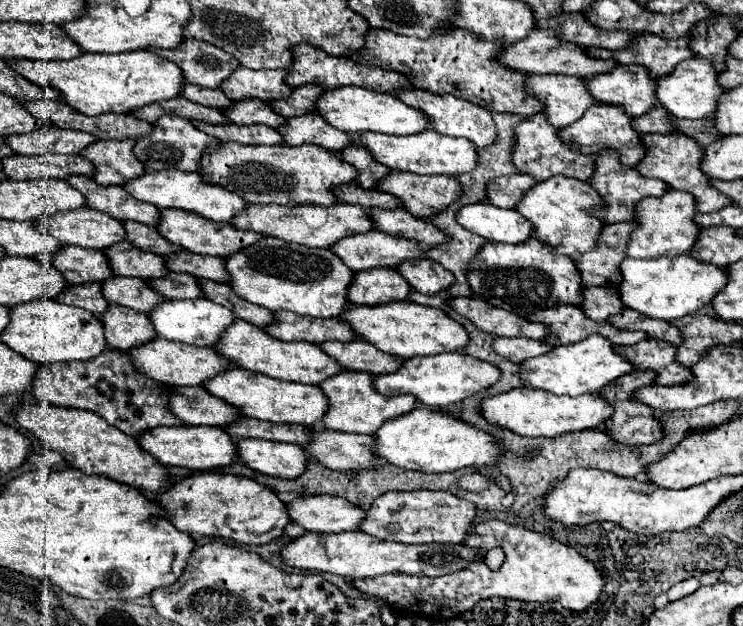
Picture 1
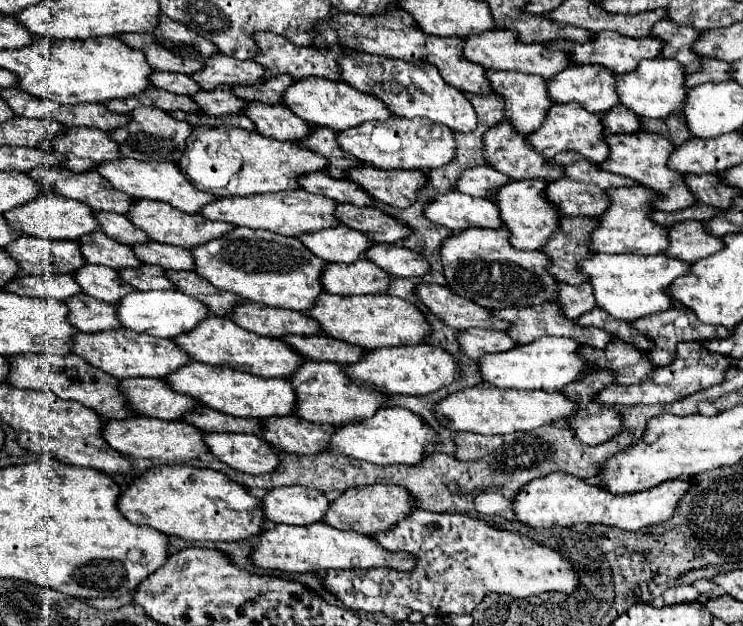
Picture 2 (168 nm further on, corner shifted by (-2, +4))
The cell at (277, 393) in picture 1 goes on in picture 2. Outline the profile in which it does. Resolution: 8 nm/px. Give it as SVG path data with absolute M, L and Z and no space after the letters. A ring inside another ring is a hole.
M189 362L179 370L167 374L165 382L173 392L187 394L197 402L201 402L203 406L209 406L229 416L239 416L239 418L289 416L293 414L293 408L295 408L295 392L287 378L259 378L253 374L233 372L231 368L225 368L225 366Z

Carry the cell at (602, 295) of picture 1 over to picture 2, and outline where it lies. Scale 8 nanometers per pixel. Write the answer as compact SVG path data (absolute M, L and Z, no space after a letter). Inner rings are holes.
M559 284L559 296L555 298L555 302L559 304L559 308L563 308L563 316L571 320L577 320L577 316L595 308L591 284L581 284L581 286Z

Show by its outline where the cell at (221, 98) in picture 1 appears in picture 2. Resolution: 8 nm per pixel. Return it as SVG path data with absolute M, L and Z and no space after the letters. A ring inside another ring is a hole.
M155 70L151 72L151 86L173 94L189 94L189 96L201 90L189 76L173 72L155 72Z

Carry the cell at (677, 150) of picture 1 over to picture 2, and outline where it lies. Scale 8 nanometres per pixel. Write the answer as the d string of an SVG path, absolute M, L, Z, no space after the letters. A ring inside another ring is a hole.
M633 132L633 134L607 134L603 140L609 146L609 158L601 162L599 168L619 174L619 176L627 176L635 180L637 184L649 190L655 190L659 198L653 202L653 210L677 212L695 204L689 188L683 182L683 176L667 168L667 158L675 148L667 138L663 138L661 134L651 134L651 132Z

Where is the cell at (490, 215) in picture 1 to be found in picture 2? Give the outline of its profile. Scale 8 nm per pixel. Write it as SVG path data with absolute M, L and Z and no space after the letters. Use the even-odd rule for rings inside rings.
M461 192L437 194L425 208L423 216L433 224L441 224L451 232L465 228L499 228L499 210L487 198L475 198Z

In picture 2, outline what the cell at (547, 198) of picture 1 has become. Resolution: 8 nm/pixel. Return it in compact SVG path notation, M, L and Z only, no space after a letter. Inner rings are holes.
M521 180L507 182L503 188L491 192L489 200L499 208L499 218L511 234L509 242L517 250L539 250L547 242L547 238L557 230L559 214L545 200L545 186L545 180Z

